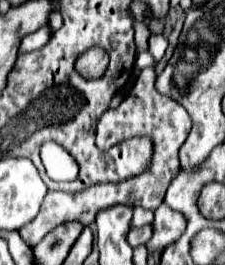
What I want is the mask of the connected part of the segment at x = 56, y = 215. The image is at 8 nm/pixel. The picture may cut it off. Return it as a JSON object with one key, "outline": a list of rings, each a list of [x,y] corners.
{"outline":[[[147,67],[141,71],[139,79],[135,81],[133,89],[129,95],[121,101],[117,109],[107,109],[103,117],[97,123],[97,147],[101,151],[111,149],[119,141],[131,139],[131,137],[141,137],[147,135],[155,143],[155,151],[149,168],[142,174],[133,176],[125,181],[112,183],[97,183],[80,192],[70,194],[62,191],[48,191],[45,195],[45,201],[41,205],[39,215],[31,225],[25,225],[19,233],[25,239],[29,247],[35,247],[51,229],[55,229],[61,223],[67,221],[81,221],[85,227],[95,221],[97,211],[111,207],[111,205],[129,205],[129,207],[145,207],[155,211],[165,197],[165,191],[171,183],[171,179],[179,173],[179,147],[185,143],[189,129],[191,129],[191,119],[189,113],[171,97],[161,95],[155,89],[155,69]]]}

